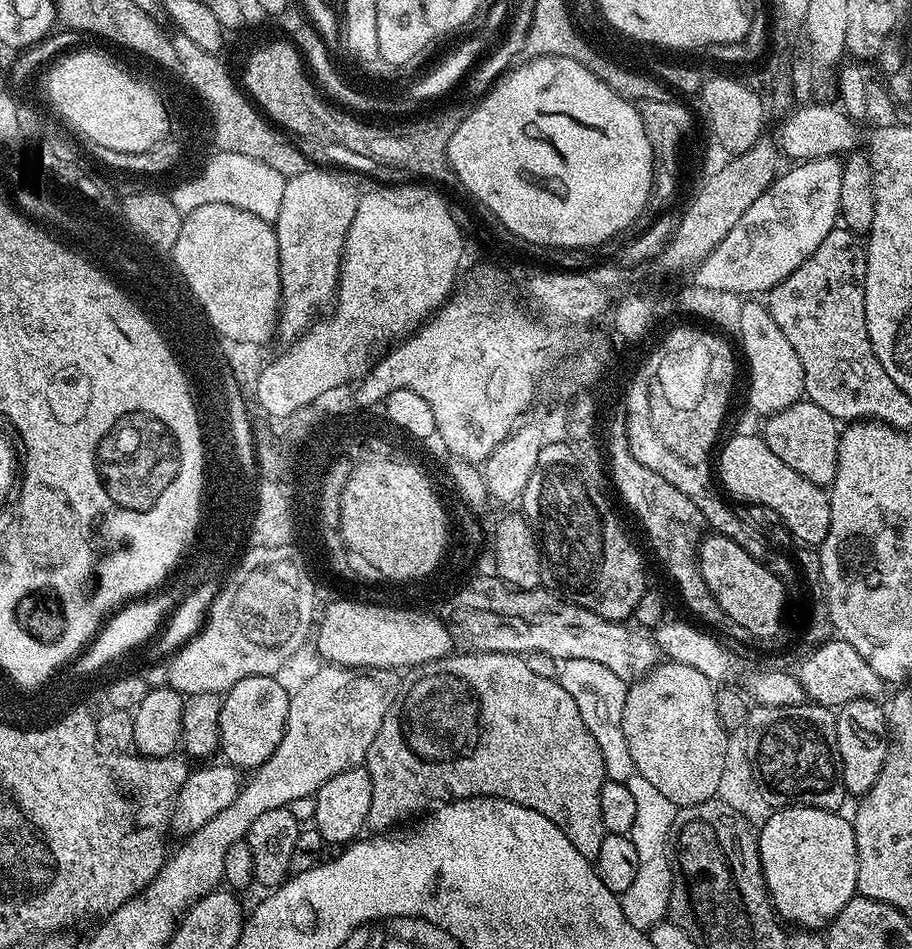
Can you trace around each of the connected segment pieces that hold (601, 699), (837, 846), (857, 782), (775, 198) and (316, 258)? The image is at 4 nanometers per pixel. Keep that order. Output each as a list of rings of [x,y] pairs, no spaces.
[[[587,658],[563,661],[558,668],[558,679],[562,690],[574,698],[574,706],[578,706],[578,714],[582,714],[586,730],[594,734],[594,742],[598,742],[598,750],[602,750],[605,777],[627,784],[628,779],[636,775],[634,758],[630,758],[630,746],[626,746],[626,734],[622,734],[622,706],[626,702],[628,684],[618,678],[618,674],[602,666],[602,662],[590,662]]]
[[[789,806],[786,808],[777,808],[775,811],[771,813],[773,816],[769,818],[768,821],[765,822],[764,825],[759,825],[758,835],[760,838],[760,861],[762,862],[762,870],[764,871],[764,885],[768,888],[768,899],[772,901],[772,907],[776,909],[777,917],[781,921],[789,920],[790,923],[796,924],[797,929],[800,930],[824,930],[827,929],[828,925],[831,924],[832,920],[836,917],[836,915],[842,910],[842,906],[846,906],[846,902],[850,902],[852,897],[857,895],[856,883],[858,882],[858,846],[856,845],[856,839],[854,838],[854,830],[852,829],[851,819],[846,815],[841,814],[839,811],[833,810],[831,808],[806,808],[803,806]]]
[[[855,700],[840,705],[835,713],[836,745],[844,775],[844,790],[849,797],[866,795],[874,782],[878,782],[878,774],[882,774],[882,766],[886,762],[890,739],[888,718],[885,709],[878,705],[876,700]]]
[[[826,156],[794,167],[797,168],[779,173],[724,240],[695,267],[693,285],[758,296],[790,278],[790,274],[822,246],[822,238],[826,238],[840,220],[843,163],[836,156]]]
[[[310,166],[305,173],[286,180],[282,206],[274,221],[280,263],[280,314],[276,317],[276,336],[284,342],[297,340],[323,313],[320,311],[335,301],[346,234],[350,222],[354,222],[359,201],[358,192],[352,189],[346,177],[324,168]]]

